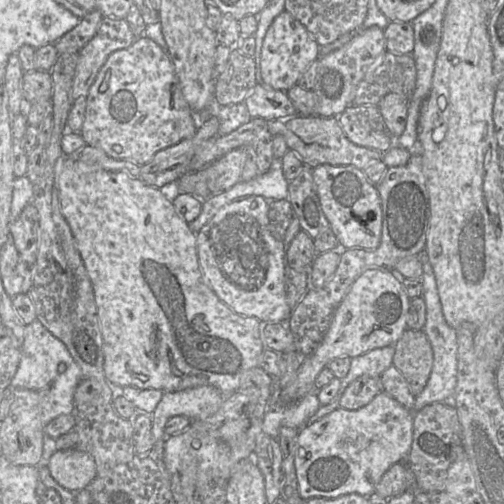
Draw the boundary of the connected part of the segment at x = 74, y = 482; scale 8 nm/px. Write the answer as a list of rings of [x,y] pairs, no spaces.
[[[76,448],[57,450],[48,462],[40,460],[39,466],[42,464],[47,465],[51,476],[59,485],[71,492],[79,492],[85,489],[97,476],[96,464],[93,457],[86,451]]]

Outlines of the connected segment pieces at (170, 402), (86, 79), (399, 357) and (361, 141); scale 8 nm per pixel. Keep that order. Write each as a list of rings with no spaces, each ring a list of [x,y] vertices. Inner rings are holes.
[[[205,385],[194,388],[189,388],[174,392],[164,392],[163,396],[158,403],[155,411],[152,413],[152,435],[154,438],[154,446],[148,454],[156,462],[163,460],[164,444],[167,435],[164,431],[166,422],[173,416],[186,416],[191,420],[205,419],[214,414],[221,406],[225,396],[213,386]]]
[[[103,17],[93,38],[79,52],[72,86],[73,101],[81,96],[86,98],[99,70],[108,57],[117,50],[128,48],[135,39],[125,19]]]
[[[407,328],[395,343],[392,365],[406,379],[416,397],[425,387],[433,366],[433,351],[423,330]]]
[[[350,105],[337,118],[347,138],[358,146],[384,153],[395,143],[375,105]]]

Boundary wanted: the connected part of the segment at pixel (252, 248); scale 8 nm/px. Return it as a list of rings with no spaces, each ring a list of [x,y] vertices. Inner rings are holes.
[[[249,196],[223,206],[197,233],[199,265],[206,284],[218,298],[241,316],[255,317],[262,323],[287,322],[292,310],[286,301],[286,249],[269,231],[269,201]]]

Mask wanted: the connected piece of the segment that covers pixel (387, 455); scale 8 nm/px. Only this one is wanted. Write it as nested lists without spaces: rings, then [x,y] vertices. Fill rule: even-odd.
[[[381,391],[362,408],[347,410],[337,407],[320,420],[303,426],[298,433],[294,459],[300,496],[308,501],[314,497],[337,498],[350,493],[368,497],[375,493],[383,474],[392,465],[407,461],[413,438],[413,418],[412,410]]]

